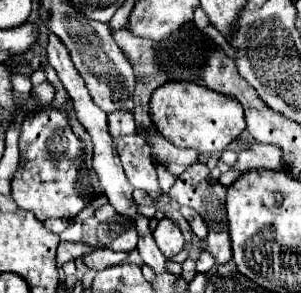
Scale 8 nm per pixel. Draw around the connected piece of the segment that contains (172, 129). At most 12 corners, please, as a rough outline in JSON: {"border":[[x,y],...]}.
{"border":[[195,82],[153,92],[177,148],[221,152],[245,130],[237,100]]}

